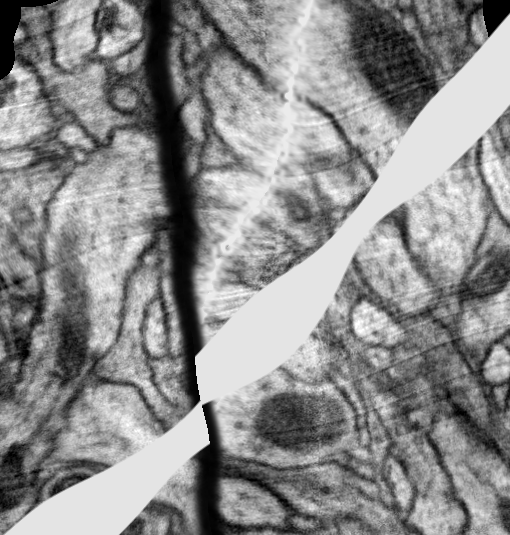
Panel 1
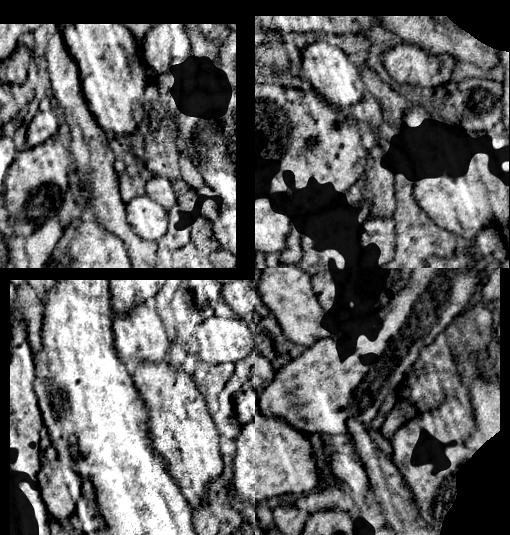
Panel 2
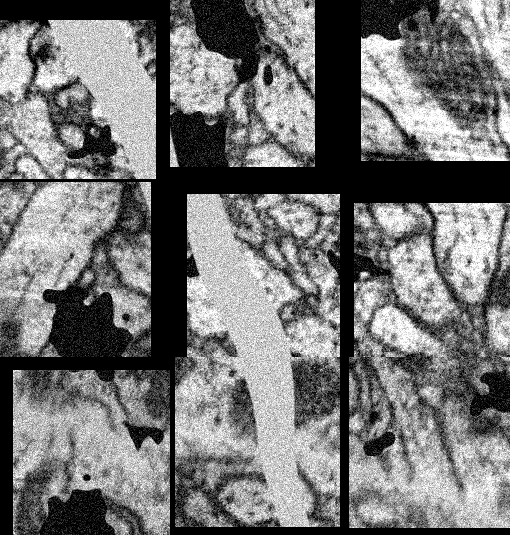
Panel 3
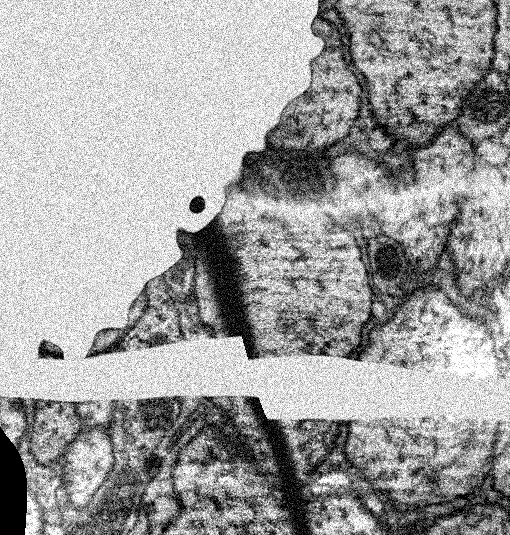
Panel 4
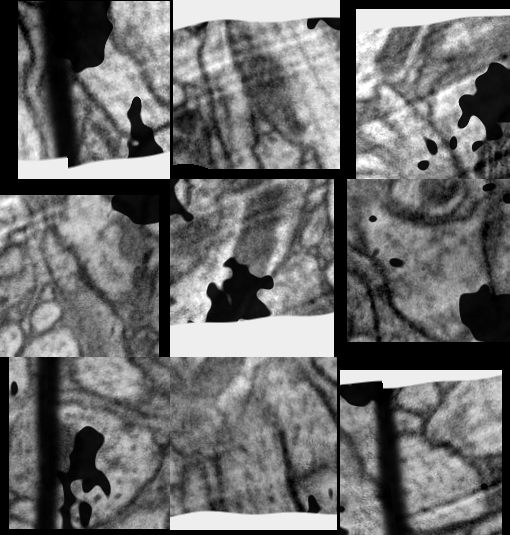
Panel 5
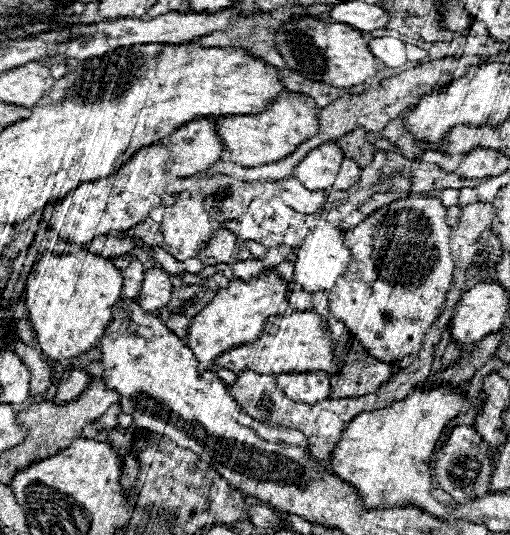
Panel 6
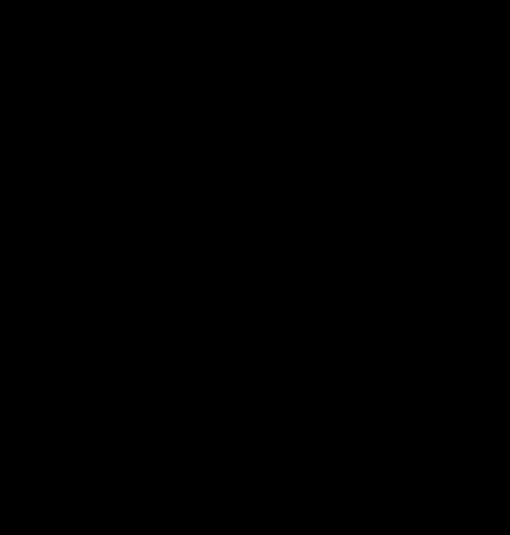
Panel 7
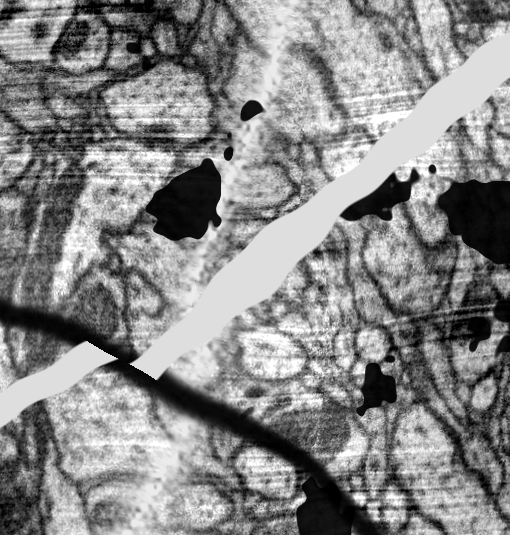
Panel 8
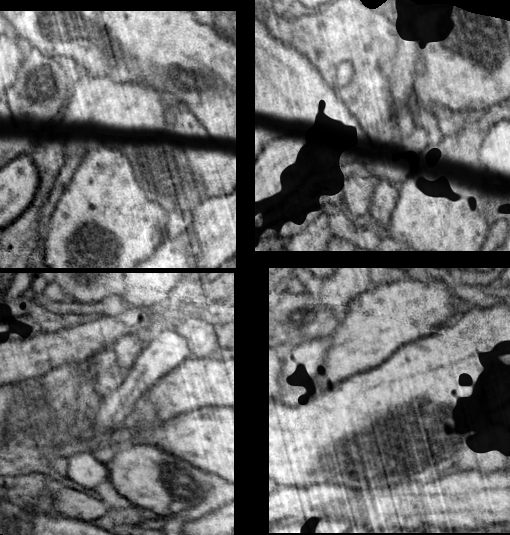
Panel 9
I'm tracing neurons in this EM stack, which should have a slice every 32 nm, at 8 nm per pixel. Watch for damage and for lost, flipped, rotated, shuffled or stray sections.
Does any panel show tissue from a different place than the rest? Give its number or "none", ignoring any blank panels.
4

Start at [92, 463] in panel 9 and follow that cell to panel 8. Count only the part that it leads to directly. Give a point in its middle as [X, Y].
[484, 393]

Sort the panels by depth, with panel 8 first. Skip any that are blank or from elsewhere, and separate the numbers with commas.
8, 2, 5, 6, 1, 3, 9

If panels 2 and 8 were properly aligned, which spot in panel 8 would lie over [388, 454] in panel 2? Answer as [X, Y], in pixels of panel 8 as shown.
[35, 137]

